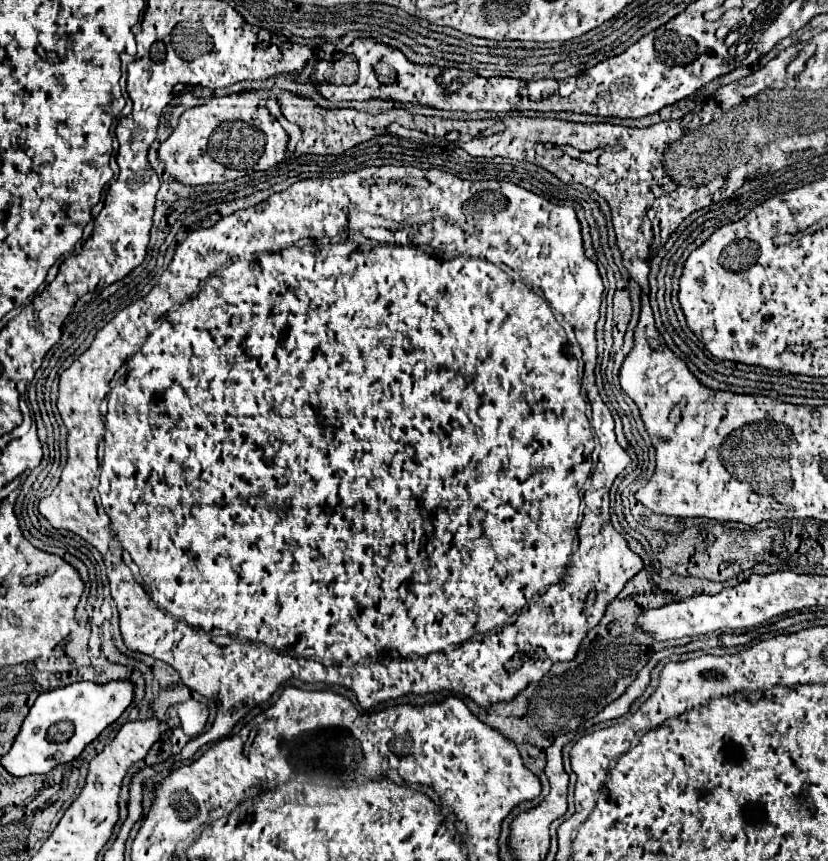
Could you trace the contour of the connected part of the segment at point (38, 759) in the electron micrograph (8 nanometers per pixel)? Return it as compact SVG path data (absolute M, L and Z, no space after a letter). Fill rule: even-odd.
M113 680L105 684L73 682L69 686L61 686L39 694L9 754L1 758L1 764L13 776L27 776L27 774L47 774L59 764L73 762L75 758L79 758L79 754L85 750L87 744L91 744L109 724L113 724L125 712L125 708L133 702L133 692L135 684L131 680ZM61 720L71 720L75 724L73 736L67 742L47 740L47 730Z

